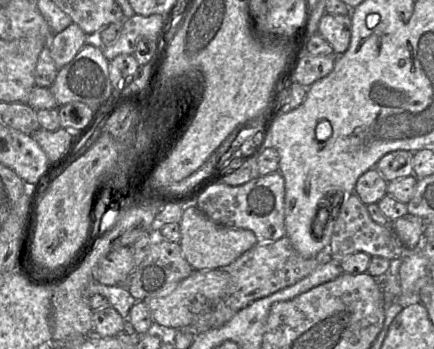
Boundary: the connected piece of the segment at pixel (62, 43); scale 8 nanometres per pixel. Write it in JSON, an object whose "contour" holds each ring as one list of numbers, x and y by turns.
{"contour":[[74,22,58,34,51,35,49,44,56,67,61,69,72,61,89,41,91,38]]}

